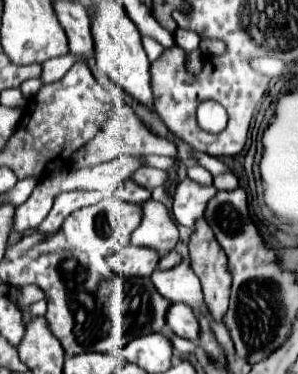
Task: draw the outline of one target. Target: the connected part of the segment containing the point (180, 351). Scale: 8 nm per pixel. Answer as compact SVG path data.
M171 337L173 341L173 347L175 347L175 353L179 357L183 355L189 355L189 353L197 353L197 345L193 341L187 341L187 339L181 339L181 337Z

